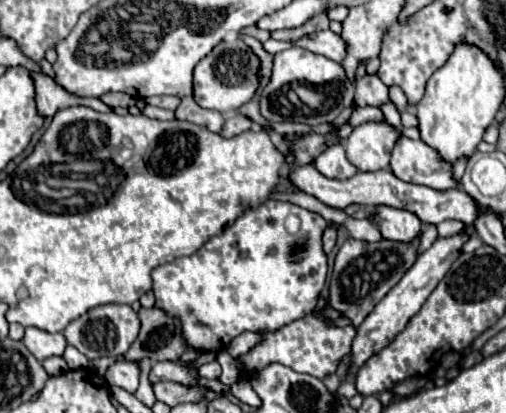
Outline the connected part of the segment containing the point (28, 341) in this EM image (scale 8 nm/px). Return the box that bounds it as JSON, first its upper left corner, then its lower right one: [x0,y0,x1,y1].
[22,327,66,361]

